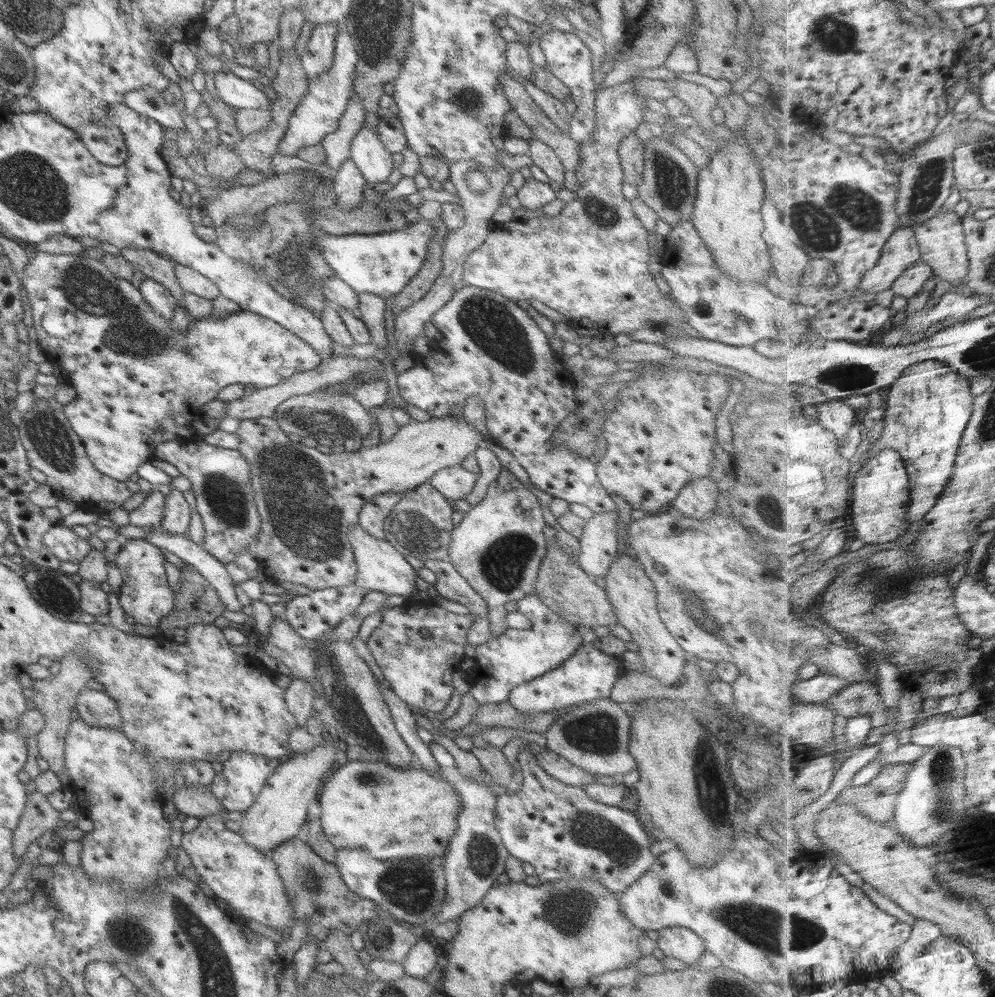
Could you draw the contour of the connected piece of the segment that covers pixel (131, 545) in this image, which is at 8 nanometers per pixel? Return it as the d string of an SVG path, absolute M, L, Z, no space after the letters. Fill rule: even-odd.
M132 539L122 544L113 557L112 562L122 574L117 600L119 600L124 617L132 623L157 626L158 622L173 609L173 592L165 580L163 571L165 559L161 555L161 551L145 540Z

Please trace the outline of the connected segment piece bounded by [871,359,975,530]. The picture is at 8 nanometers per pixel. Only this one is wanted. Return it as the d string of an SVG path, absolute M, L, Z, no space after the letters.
M929 359L912 364L889 388L883 416L883 419L887 420L887 426L883 430L883 436L877 442L875 441L871 456L877 455L881 450L891 448L899 451L899 455L906 463L910 476L912 502L912 505L909 506L909 513L907 513L907 522L909 526L913 527L912 530L916 529L916 526L923 521L923 518L926 518L935 505L938 505L939 498L942 497L955 474L960 442L974 413L974 397L967 377L939 359Z

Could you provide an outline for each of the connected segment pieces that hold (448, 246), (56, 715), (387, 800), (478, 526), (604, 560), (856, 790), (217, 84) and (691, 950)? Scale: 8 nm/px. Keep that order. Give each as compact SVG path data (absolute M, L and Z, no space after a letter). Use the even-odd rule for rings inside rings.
M457 161L448 165L448 179L453 184L456 195L459 197L463 209L463 224L461 228L447 231L444 234L441 245L441 271L427 292L416 300L411 306L397 311L393 318L393 336L395 339L395 350L398 350L392 355L397 356L402 353L410 352L413 340L416 336L423 334L423 324L430 322L433 313L439 310L451 297L456 290L464 287L462 282L462 264L465 262L466 256L483 242L487 232L487 220L491 219L491 215L500 206L499 198L501 198L502 188L508 183L508 178L513 170L509 167L496 167L489 171L488 169L479 168L481 174L487 178L487 188L484 191L473 190L469 184L465 185L463 177L471 176L473 167L469 165L468 161Z
M74 654L64 656L59 663L59 672L43 680L33 681L31 684L32 695L30 697L35 710L44 718L42 729L36 734L37 752L39 762L51 772L63 772L64 770L64 737L70 725L71 710L74 707L77 693L85 687L85 682L92 678L92 672L84 660L79 660Z
M383 760L346 761L337 766L321 786L317 797L321 808L317 815L321 830L333 848L361 849L381 862L444 856L449 839L455 832L456 806L460 806L459 797L447 781L436 779L427 771L415 767L393 768Z
M501 467L500 472L487 486L483 499L471 510L463 513L461 522L451 530L446 561L459 573L459 576L483 599L487 605L487 617L491 636L496 637L505 629L505 604L509 601L519 601L532 593L532 584L543 555L546 553L545 536L543 528L546 526L542 518L541 507L536 497L528 492L519 481L508 471Z
M617 510L597 512L584 523L582 534L577 538L579 555L576 562L592 580L604 578L609 565L617 556L618 523Z
M909 763L884 764L868 783L848 786L837 794L834 801L855 806L874 822L887 822L894 817L894 801L904 788L912 768L913 765ZM857 800L861 805L857 805Z
M221 70L213 76L216 98L224 102L227 107L236 109L259 110L269 108L270 101L263 91L257 89L233 73L225 73Z
M671 926L657 933L656 946L665 957L675 958L689 966L703 953L702 941L689 930Z

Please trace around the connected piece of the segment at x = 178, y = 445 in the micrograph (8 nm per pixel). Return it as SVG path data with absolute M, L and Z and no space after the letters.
M197 438L190 442L167 441L155 447L153 458L174 466L179 476L187 478L203 522L203 549L213 555L220 564L229 564L247 548L250 548L259 534L261 519L256 510L251 489L249 466L236 450L209 446Z

